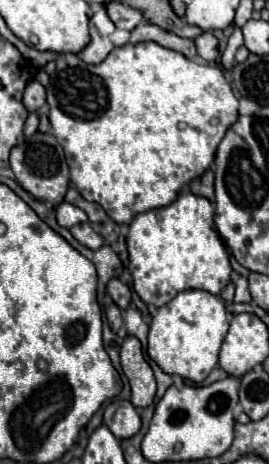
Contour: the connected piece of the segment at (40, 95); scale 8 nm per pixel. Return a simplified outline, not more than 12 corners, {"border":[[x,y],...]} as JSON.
{"border":[[30,80],[22,102],[36,112],[46,102],[46,90],[38,80]]}

